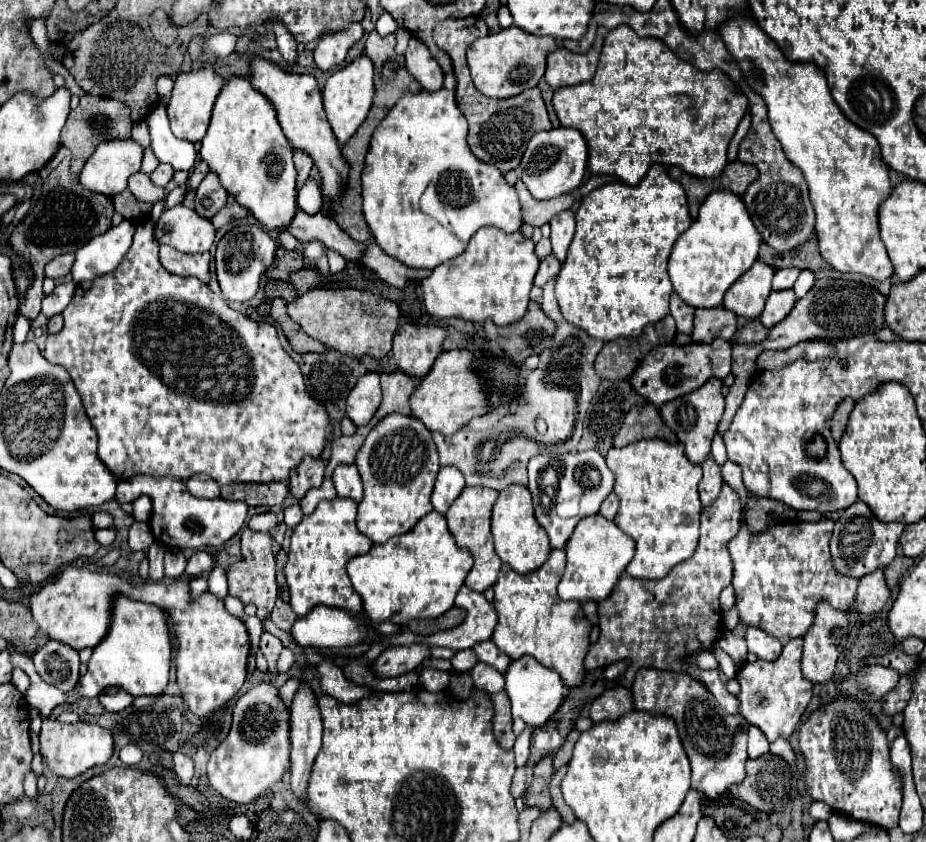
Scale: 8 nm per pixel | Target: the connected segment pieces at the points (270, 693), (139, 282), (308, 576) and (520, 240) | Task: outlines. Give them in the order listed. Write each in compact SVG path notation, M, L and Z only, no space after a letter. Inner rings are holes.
M263 681L241 695L233 707L231 731L211 753L207 779L211 787L235 803L251 803L269 791L291 769L291 715L273 681Z
M139 221L133 245L119 263L119 267L103 277L97 277L89 283L79 283L77 291L63 311L65 325L59 333L49 335L45 343L43 355L61 367L65 367L75 383L77 393L81 395L83 407L87 411L87 417L91 419L91 425L95 427L99 435L99 459L109 467L109 471L119 479L125 481L133 475L151 475L151 477L175 477L181 481L187 481L189 477L197 473L205 473L213 477L219 485L239 481L239 483L269 483L269 481L285 481L289 477L289 471L295 469L305 455L319 457L325 445L325 437L331 437L331 425L325 407L315 401L315 397L307 393L305 379L301 375L299 365L287 355L287 351L279 343L277 329L271 323L259 323L253 321L237 311L233 311L221 295L215 295L205 283L197 281L195 277L179 277L173 273L167 273L165 267L161 267L159 261L159 243L153 235L153 223ZM215 387L221 387L221 393L211 395Z
M335 497L335 499L329 499L329 501L321 501L317 505L317 509L309 517L303 517L303 521L293 529L285 577L287 577L287 585L289 585L291 607L299 617L309 613L309 609L313 609L313 605L329 605L329 607L337 607L337 609L361 609L363 607L359 593L353 589L353 585L347 577L345 563L353 555L367 553L373 543L371 543L369 537L359 533L359 529L355 525L355 517L357 517L357 503L353 499Z
M479 229L467 243L467 249L433 269L433 273L421 281L423 299L429 315L435 317L461 317L471 323L485 323L491 319L495 325L509 325L525 315L529 303L529 291L533 287L535 273L539 269L539 257L535 255L535 243L521 233L501 233L499 229Z

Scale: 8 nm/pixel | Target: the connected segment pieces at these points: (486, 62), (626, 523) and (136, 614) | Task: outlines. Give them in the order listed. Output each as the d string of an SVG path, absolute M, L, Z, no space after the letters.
M519 27L501 29L495 35L481 37L467 49L467 63L475 87L487 97L513 97L529 87L535 87L545 73L545 57L549 51L557 49L553 37L537 37L525 33Z
M645 439L625 445L621 449L613 447L607 453L607 465L615 475L615 495L619 497L619 511L615 525L621 527L637 543L637 553L627 565L627 573L637 579L663 579L675 565L687 561L697 547L699 539L699 515L701 503L697 485L701 481L701 467L691 465L685 457L681 443L669 443L661 439Z
M117 595L111 605L109 631L93 649L87 673L81 677L81 691L67 703L73 703L77 697L97 697L107 687L119 687L133 697L161 695L171 669L171 633L165 615L165 609L159 605Z

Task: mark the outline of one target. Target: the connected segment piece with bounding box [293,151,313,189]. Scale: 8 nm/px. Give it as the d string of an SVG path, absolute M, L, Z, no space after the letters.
M295 151L293 159L295 159L295 169L297 169L297 189L301 189L311 173L313 161L309 161L309 157L305 157L305 153L301 153L301 151Z

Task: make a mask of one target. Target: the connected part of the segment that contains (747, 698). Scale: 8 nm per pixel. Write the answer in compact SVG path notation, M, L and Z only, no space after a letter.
M797 637L783 647L779 659L745 663L737 671L737 681L741 685L741 693L737 695L741 701L741 715L747 723L757 725L769 741L789 739L811 701L813 685L805 681L801 673L801 651L803 639Z

